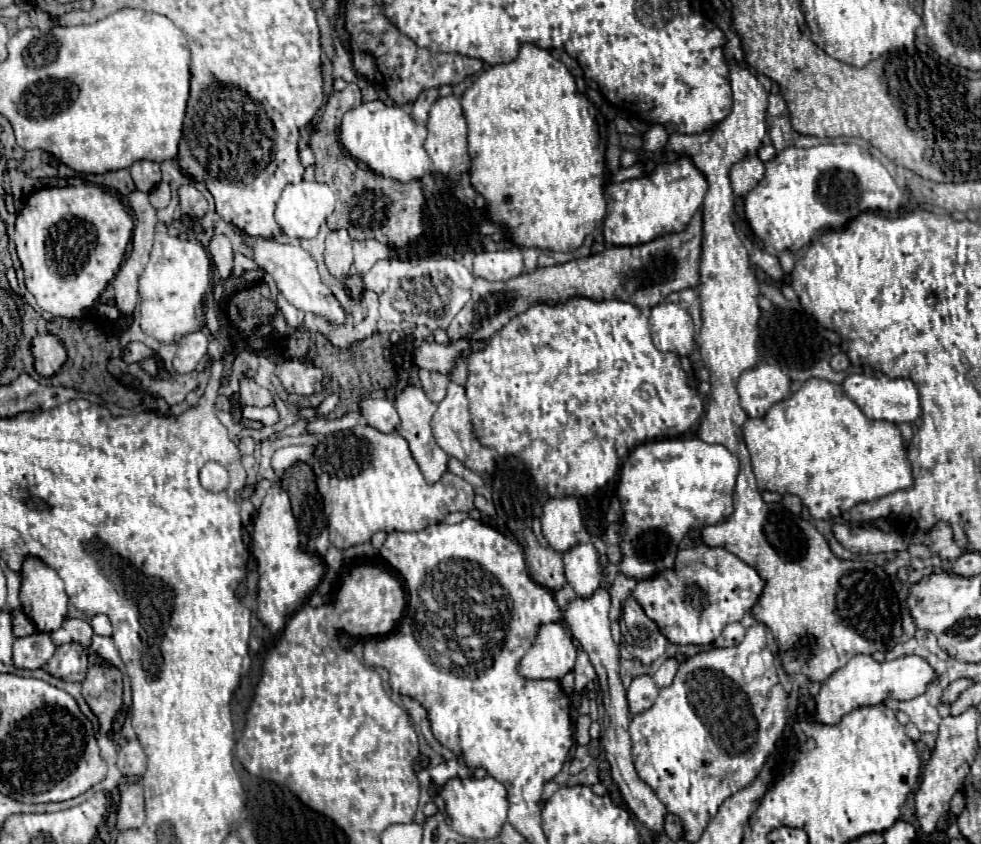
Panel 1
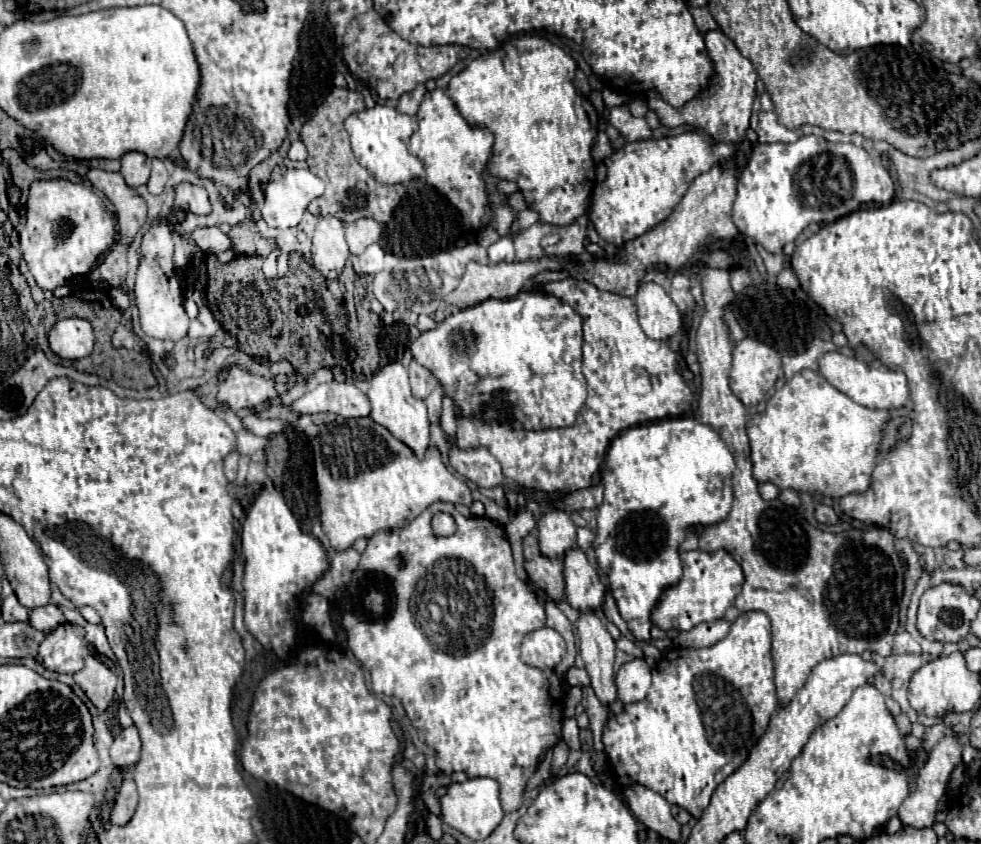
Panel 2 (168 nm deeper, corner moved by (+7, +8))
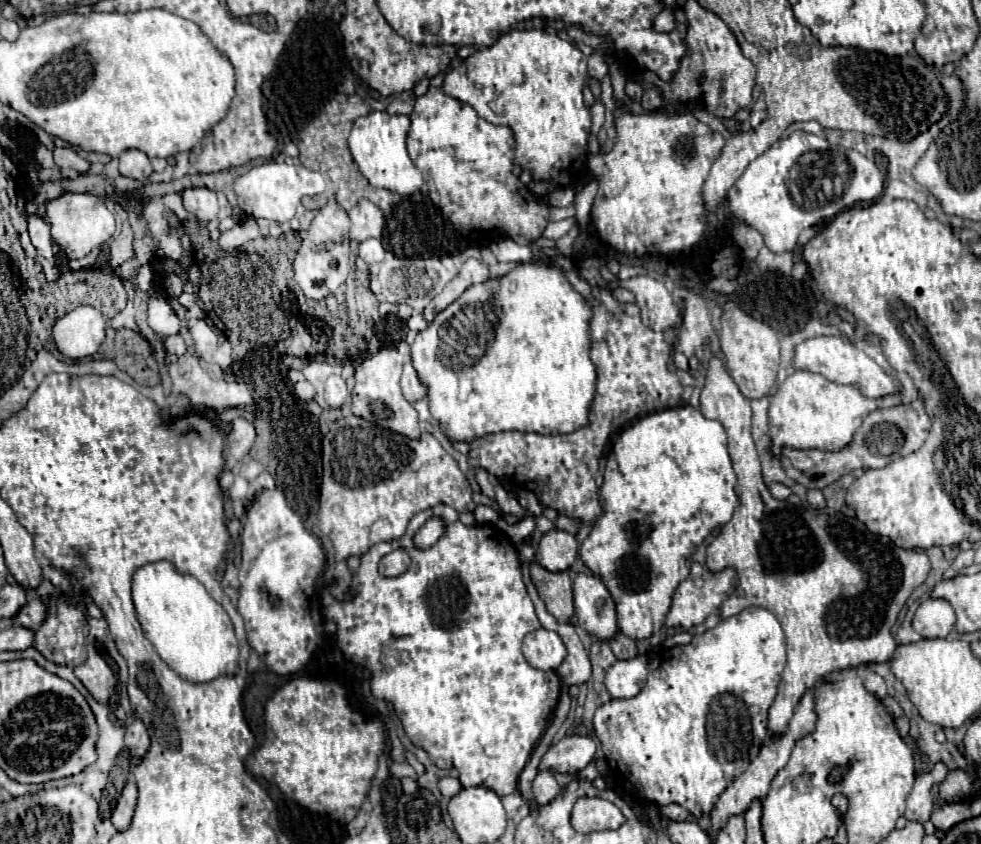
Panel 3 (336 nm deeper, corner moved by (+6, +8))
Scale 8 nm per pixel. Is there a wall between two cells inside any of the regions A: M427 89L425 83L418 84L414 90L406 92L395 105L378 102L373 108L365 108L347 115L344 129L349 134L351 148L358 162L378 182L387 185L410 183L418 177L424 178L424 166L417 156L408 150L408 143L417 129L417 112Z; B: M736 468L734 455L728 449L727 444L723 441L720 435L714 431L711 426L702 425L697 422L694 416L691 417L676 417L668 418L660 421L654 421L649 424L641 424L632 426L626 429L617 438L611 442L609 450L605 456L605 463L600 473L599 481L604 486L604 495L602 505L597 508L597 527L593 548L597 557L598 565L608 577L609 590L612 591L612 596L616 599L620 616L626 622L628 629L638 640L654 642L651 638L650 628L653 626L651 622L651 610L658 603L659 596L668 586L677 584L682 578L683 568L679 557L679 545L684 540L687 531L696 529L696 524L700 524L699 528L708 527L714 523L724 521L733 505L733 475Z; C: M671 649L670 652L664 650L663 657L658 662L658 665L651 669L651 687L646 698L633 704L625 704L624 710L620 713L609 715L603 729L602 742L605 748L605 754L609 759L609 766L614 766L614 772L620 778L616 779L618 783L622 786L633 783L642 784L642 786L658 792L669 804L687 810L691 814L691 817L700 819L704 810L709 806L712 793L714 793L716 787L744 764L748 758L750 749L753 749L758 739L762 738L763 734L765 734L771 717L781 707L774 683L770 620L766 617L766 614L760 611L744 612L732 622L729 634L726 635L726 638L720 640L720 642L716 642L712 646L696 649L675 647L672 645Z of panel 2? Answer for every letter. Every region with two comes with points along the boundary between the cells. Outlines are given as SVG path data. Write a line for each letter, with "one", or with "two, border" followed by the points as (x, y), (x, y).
A: two, border (395, 104), (399, 111), (407, 113), (416, 119)
B: one
C: one

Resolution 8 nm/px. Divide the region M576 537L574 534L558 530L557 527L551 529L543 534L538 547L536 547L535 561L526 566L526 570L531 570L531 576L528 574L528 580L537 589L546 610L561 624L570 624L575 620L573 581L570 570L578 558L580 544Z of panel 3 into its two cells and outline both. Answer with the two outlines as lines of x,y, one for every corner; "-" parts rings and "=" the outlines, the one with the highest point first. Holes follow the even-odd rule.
555,527
543,534
535,555
535,561
550,572
570,571
578,558
580,544
576,535
=
537,561
526,566
531,570
528,580
537,589
541,600
549,614
554,616
561,624
570,624
575,620
575,607
573,595
572,572
550,572

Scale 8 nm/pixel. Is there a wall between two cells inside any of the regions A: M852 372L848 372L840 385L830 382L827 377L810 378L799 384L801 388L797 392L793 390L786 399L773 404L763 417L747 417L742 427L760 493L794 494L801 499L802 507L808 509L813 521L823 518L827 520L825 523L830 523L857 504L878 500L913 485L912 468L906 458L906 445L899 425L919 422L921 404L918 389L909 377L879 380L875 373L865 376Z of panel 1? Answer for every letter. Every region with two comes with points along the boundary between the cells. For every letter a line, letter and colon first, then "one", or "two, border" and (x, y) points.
A: two, border (840, 384), (843, 392), (867, 417), (891, 421), (898, 425)

